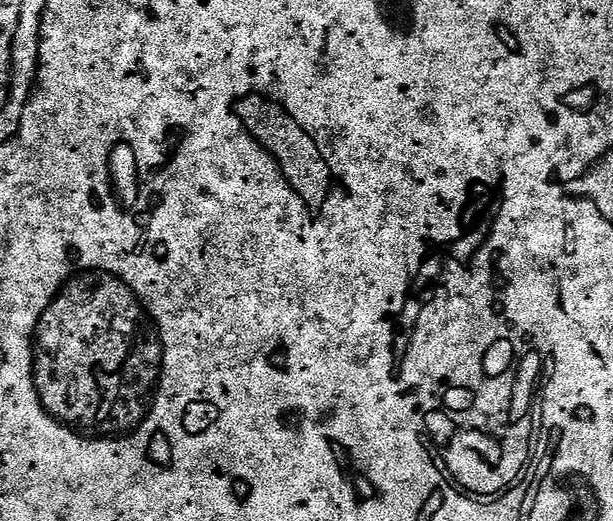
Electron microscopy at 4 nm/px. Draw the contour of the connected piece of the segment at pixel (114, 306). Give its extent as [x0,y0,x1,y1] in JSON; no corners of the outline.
[33,272,163,438]

